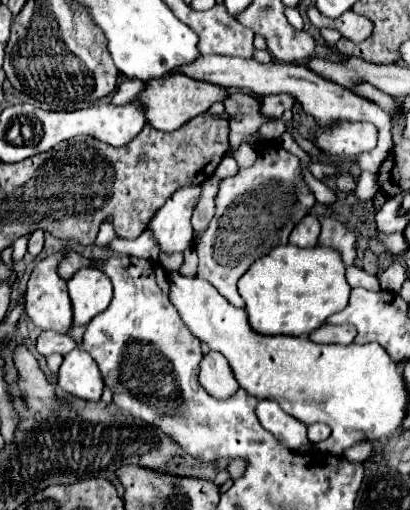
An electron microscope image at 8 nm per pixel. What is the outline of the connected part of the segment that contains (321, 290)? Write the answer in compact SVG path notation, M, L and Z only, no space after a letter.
M293 244L277 246L269 254L261 256L253 262L253 266L241 276L239 280L239 294L245 300L245 310L249 314L249 324L259 334L291 334L303 336L311 334L315 328L325 324L325 320L347 306L349 300L349 284L345 280L343 258L339 256L337 248L299 248Z

